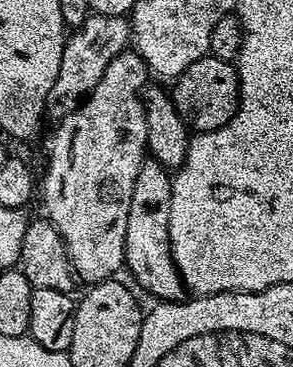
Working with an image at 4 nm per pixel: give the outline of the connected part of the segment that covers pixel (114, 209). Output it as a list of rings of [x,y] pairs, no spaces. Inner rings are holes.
[[[124,51],[105,67],[105,75],[101,75],[101,81],[93,87],[90,95],[78,105],[69,116],[54,126],[55,138],[51,141],[51,158],[47,161],[47,174],[41,177],[41,197],[43,193],[43,209],[46,220],[50,221],[61,235],[67,248],[67,258],[71,260],[71,267],[80,282],[94,283],[97,281],[109,281],[116,276],[118,269],[124,268],[125,262],[125,226],[129,223],[129,199],[133,199],[133,183],[137,183],[137,171],[141,171],[141,163],[145,160],[147,153],[147,124],[145,123],[145,111],[143,110],[143,99],[145,90],[148,88],[149,70],[142,57],[134,51]]]

